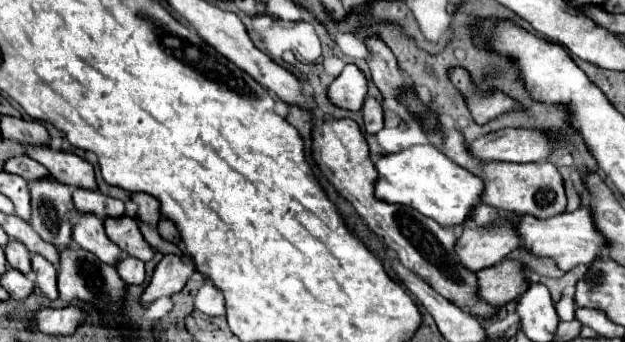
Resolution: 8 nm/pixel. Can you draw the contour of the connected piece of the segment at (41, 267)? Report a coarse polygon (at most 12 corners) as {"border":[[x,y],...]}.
{"border":[[32,255],[36,285],[48,299],[56,299],[56,267]]}

